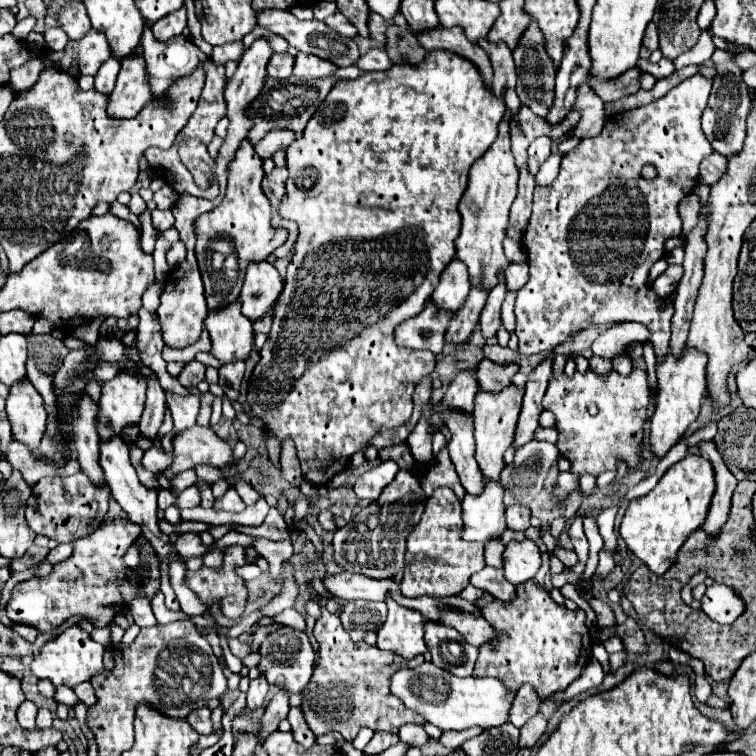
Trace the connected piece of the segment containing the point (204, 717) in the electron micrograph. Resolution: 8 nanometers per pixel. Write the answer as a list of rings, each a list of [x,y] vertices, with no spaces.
[[[204,705],[196,711],[192,711],[192,715],[188,715],[188,723],[192,725],[192,729],[196,729],[198,733],[212,733],[212,723],[210,723],[210,709]]]

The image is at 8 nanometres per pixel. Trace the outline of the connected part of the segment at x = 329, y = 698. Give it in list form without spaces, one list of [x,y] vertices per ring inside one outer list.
[[[324,605],[320,607],[322,615],[316,619],[312,635],[320,643],[320,663],[314,669],[314,675],[308,687],[302,691],[302,709],[308,721],[308,727],[314,735],[322,735],[328,731],[340,731],[344,739],[354,739],[360,727],[370,727],[372,731],[388,731],[398,733],[398,729],[406,723],[426,723],[422,715],[408,711],[400,699],[396,699],[388,691],[388,679],[392,671],[400,667],[416,667],[424,661],[422,655],[414,659],[404,659],[398,653],[382,651],[378,647],[370,647],[368,643],[352,643],[348,631],[344,631],[340,619],[332,615]]]

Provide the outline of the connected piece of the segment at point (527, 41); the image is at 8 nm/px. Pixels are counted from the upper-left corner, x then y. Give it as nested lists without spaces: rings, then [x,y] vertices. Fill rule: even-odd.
[[[530,21],[530,25],[526,27],[524,35],[520,37],[518,45],[512,51],[514,55],[514,63],[516,63],[516,73],[518,73],[518,85],[516,85],[516,93],[522,101],[522,105],[530,107],[536,115],[544,117],[554,101],[554,75],[556,75],[556,65],[550,59],[550,55],[546,53],[546,41],[544,35],[538,27],[536,21]]]

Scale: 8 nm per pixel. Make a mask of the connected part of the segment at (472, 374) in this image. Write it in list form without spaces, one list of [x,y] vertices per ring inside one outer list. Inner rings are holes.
[[[462,369],[456,373],[454,381],[450,383],[444,399],[434,405],[434,413],[440,409],[462,409],[462,411],[472,411],[474,397],[478,393],[478,379],[476,379],[476,369]]]

